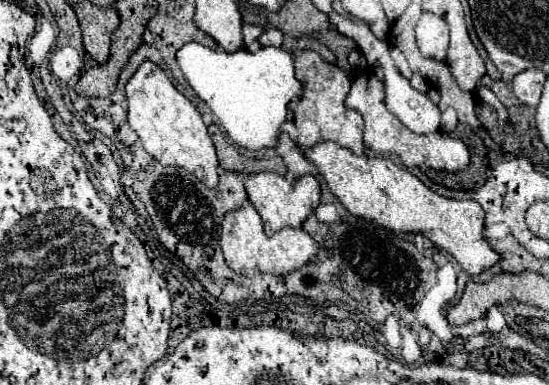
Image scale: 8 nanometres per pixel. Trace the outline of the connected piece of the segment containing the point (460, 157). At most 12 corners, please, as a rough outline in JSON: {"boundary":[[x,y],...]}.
{"boundary":[[375,74],[345,100],[365,120],[365,146],[405,166],[457,172],[467,146],[447,132],[413,134],[385,102]]}

